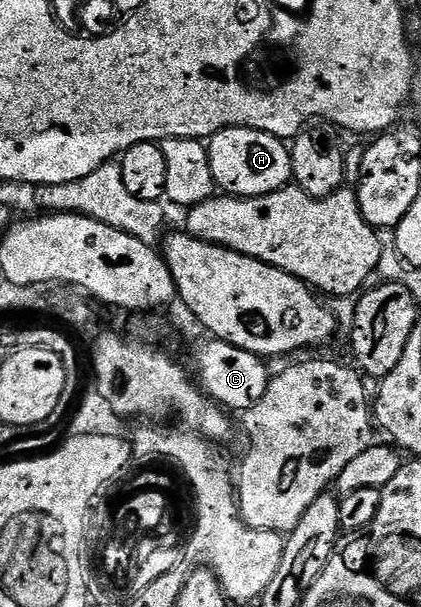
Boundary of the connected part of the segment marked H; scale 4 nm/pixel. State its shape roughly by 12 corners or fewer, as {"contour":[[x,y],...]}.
{"contour":[[225,126],[208,139],[215,187],[259,198],[291,185],[290,146]]}

